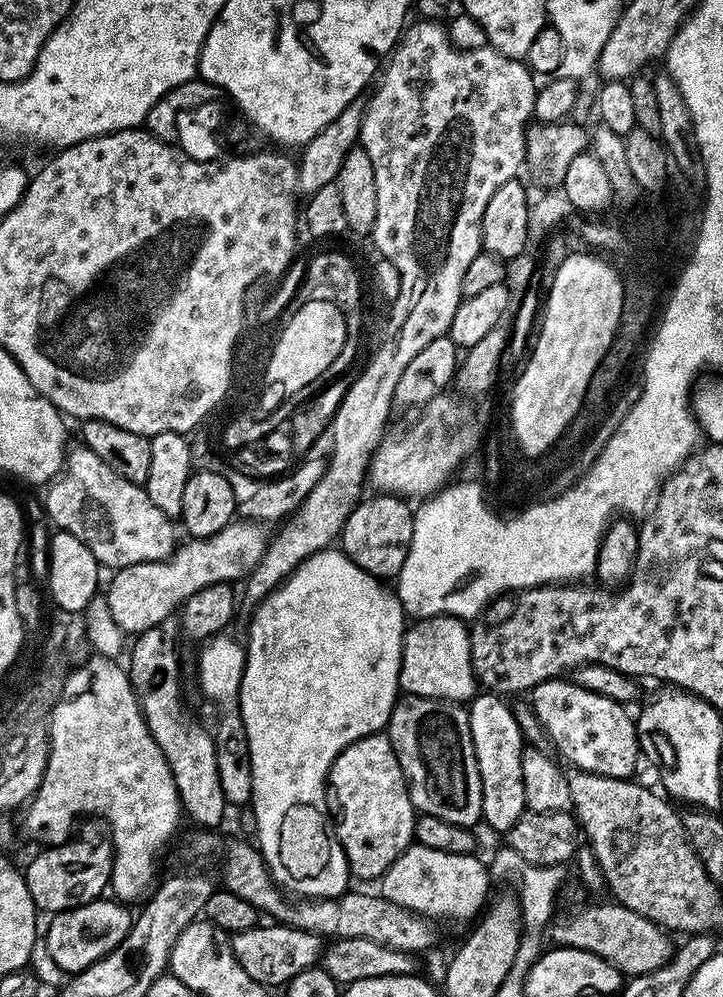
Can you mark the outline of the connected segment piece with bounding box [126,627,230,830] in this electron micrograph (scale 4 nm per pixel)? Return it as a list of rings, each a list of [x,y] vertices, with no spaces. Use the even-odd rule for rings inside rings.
[[[163,627],[151,628],[145,632],[139,633],[136,640],[131,641],[130,651],[127,653],[128,664],[126,671],[128,679],[132,682],[132,690],[136,693],[140,701],[140,711],[144,714],[144,719],[148,721],[148,729],[152,731],[152,737],[155,738],[161,746],[167,746],[166,755],[168,765],[174,778],[174,786],[178,790],[180,806],[185,817],[193,820],[193,825],[199,826],[204,830],[219,829],[219,824],[224,820],[224,811],[230,808],[226,794],[222,790],[222,781],[218,778],[218,758],[214,750],[212,741],[213,733],[208,732],[200,724],[188,720],[184,713],[184,684],[180,681],[180,656],[176,653],[176,644],[170,637],[164,633]]]

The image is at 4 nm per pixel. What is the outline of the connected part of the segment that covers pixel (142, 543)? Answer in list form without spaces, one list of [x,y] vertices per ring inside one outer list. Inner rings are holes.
[[[74,448],[67,453],[60,475],[46,488],[48,497],[44,504],[55,527],[86,542],[90,554],[108,570],[168,559],[178,547],[173,521],[150,502],[141,485],[126,482],[122,474],[114,474],[94,450]]]

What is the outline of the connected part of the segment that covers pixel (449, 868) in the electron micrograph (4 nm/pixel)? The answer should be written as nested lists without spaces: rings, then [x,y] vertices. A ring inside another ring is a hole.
[[[413,843],[384,871],[382,894],[387,900],[420,916],[439,918],[441,921],[462,920],[472,915],[475,917],[489,899],[490,883],[489,869],[485,861],[480,861],[478,857],[476,854],[446,854],[442,850],[430,850]]]

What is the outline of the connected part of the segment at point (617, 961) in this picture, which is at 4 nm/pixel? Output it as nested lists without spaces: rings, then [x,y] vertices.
[[[607,903],[580,908],[565,920],[553,919],[546,932],[547,939],[552,939],[551,943],[558,948],[586,950],[610,962],[628,978],[656,971],[671,960],[674,953],[673,937],[665,929],[650,922],[650,918],[642,918],[642,914],[634,914],[634,910],[624,904]]]

